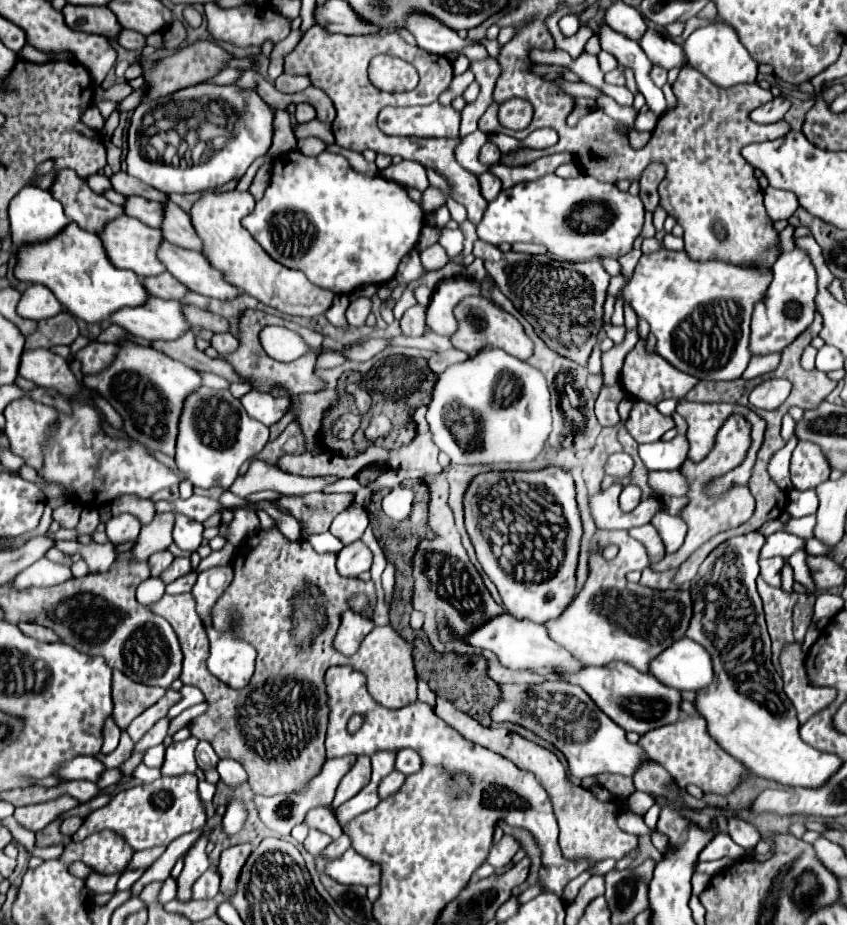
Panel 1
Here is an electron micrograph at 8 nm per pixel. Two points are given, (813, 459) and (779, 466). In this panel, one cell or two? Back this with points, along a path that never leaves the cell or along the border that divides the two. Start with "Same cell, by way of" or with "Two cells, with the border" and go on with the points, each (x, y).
Two cells, with the border (792, 489), (792, 482), (790, 479), (790, 459), (793, 450), (797, 447), (798, 441)

